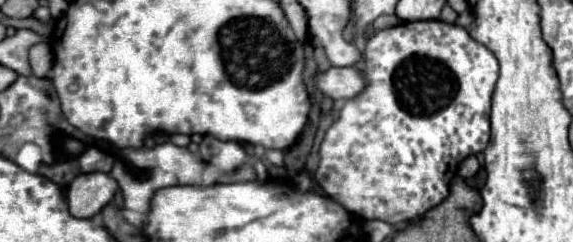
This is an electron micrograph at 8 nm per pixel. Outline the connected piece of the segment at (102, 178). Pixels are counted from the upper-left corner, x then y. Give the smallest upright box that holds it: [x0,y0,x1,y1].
[66,173,118,219]

